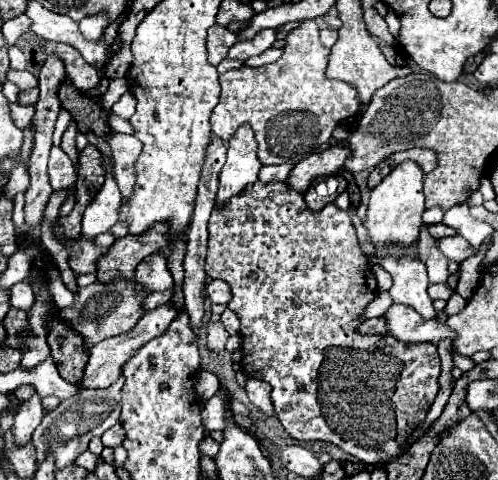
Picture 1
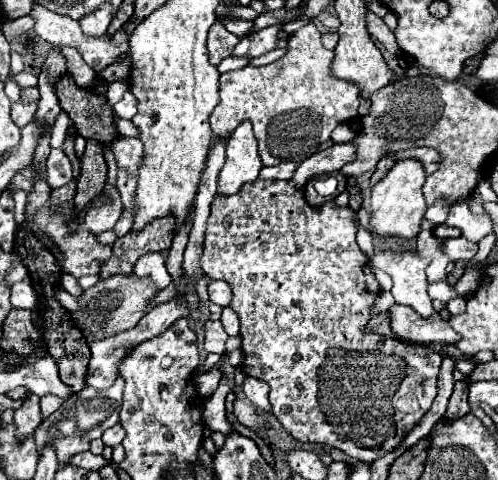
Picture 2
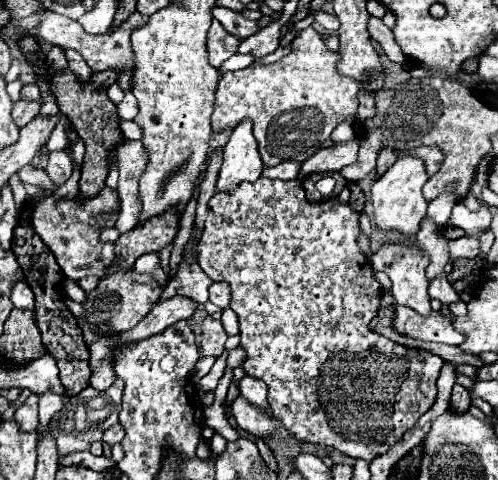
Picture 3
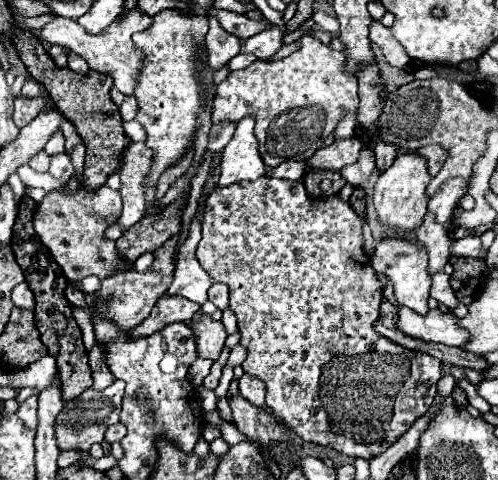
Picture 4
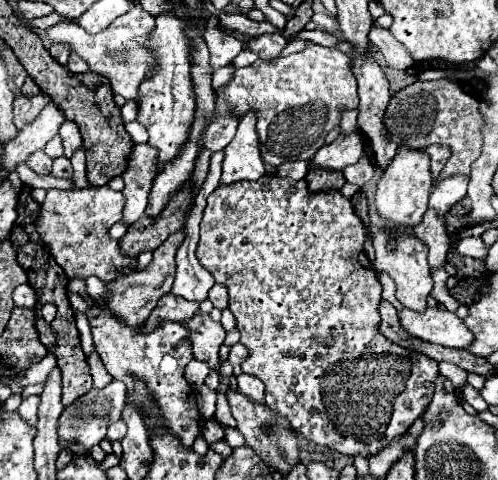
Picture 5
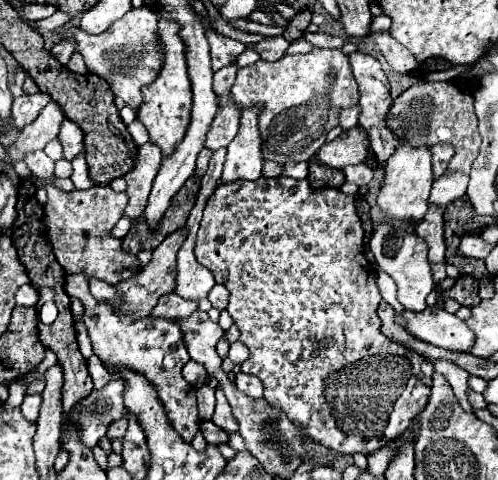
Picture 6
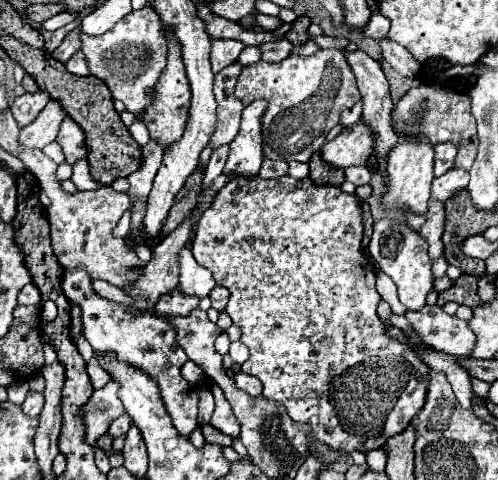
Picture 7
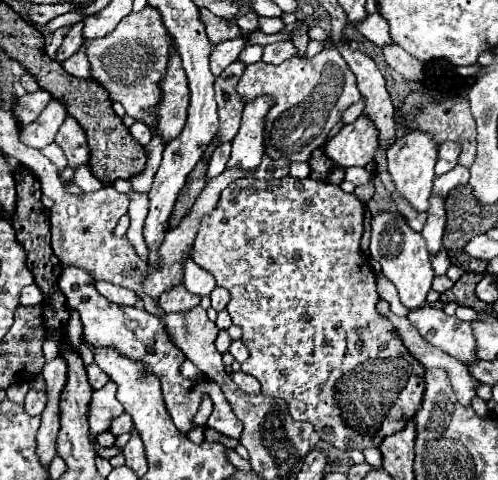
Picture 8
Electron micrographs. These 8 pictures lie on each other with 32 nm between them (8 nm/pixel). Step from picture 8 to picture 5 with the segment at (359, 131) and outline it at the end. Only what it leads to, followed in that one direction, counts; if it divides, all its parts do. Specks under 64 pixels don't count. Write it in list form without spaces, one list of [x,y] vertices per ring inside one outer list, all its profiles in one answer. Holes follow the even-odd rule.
[[[352,132],[346,138],[338,136],[332,144],[322,146],[314,154],[310,164],[318,168],[326,168],[326,170],[342,170],[348,164],[356,164],[360,156],[364,154],[364,150],[366,150],[364,138],[358,132]]]

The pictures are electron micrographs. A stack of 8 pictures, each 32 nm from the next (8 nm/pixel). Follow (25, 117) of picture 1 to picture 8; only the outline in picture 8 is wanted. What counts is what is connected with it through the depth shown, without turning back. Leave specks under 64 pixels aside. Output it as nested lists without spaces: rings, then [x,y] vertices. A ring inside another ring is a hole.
[[[38,90],[34,94],[24,94],[22,98],[18,98],[12,106],[12,114],[16,116],[20,126],[28,126],[30,122],[34,122],[38,118],[38,114],[46,108],[46,104],[52,100],[50,92],[46,90]]]

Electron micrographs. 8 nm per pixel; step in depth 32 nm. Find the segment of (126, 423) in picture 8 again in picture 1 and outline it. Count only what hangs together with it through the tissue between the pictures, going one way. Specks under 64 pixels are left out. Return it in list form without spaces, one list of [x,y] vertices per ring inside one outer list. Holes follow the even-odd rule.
[[[120,424],[112,426],[110,430],[106,430],[106,432],[102,434],[102,442],[104,442],[104,446],[108,446],[108,448],[120,446],[122,440],[124,440],[124,428],[122,428]]]

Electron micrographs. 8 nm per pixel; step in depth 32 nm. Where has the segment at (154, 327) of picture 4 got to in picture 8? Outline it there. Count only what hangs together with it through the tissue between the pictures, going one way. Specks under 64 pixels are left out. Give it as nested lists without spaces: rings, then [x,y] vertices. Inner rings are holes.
[[[178,284],[176,288],[164,292],[158,298],[158,308],[164,314],[184,314],[184,312],[190,312],[198,304],[200,304],[200,296],[194,296],[194,294],[186,292],[182,284]]]

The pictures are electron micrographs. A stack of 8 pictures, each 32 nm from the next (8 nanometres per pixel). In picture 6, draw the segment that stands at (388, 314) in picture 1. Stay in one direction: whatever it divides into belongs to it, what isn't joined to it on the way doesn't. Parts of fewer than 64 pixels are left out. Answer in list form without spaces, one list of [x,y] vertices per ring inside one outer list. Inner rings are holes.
[[[428,306],[424,312],[404,310],[402,318],[406,330],[428,344],[456,352],[468,352],[474,344],[472,330],[466,328],[466,322],[440,306]]]

